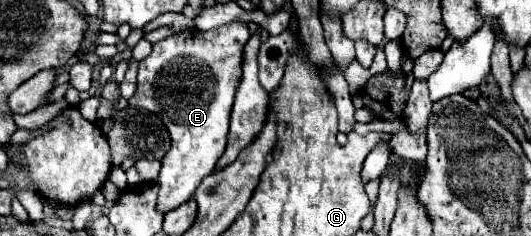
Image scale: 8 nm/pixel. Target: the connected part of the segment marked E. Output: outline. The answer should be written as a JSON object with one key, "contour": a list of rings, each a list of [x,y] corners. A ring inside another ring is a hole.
{"contour":[[[234,21],[210,31],[186,29],[174,33],[152,47],[152,53],[138,65],[138,87],[128,99],[132,107],[154,111],[166,125],[172,147],[162,157],[158,175],[158,209],[166,213],[188,201],[200,181],[210,175],[226,147],[234,93],[242,77],[244,45],[250,31]]]}

